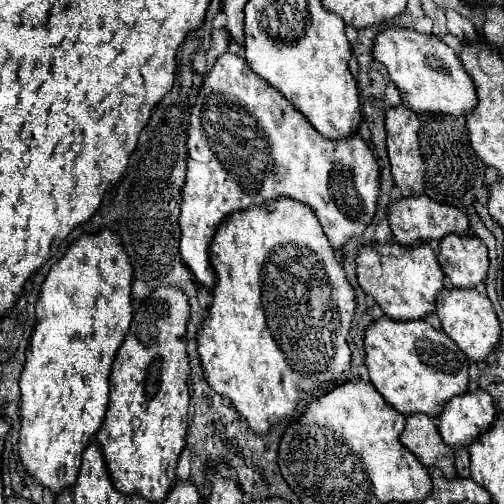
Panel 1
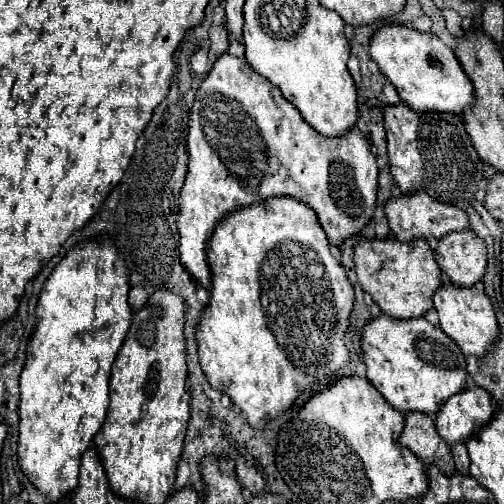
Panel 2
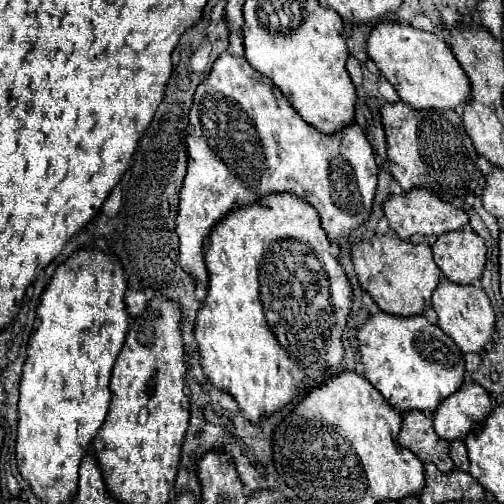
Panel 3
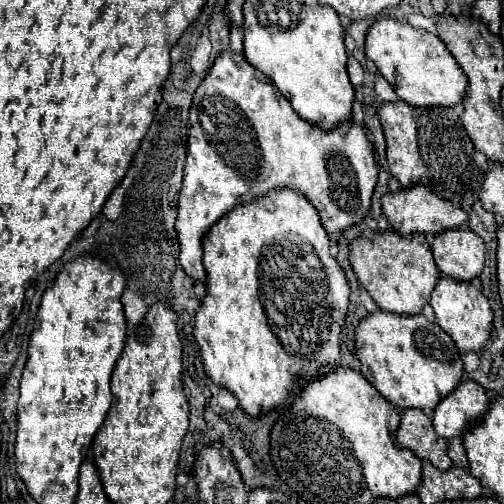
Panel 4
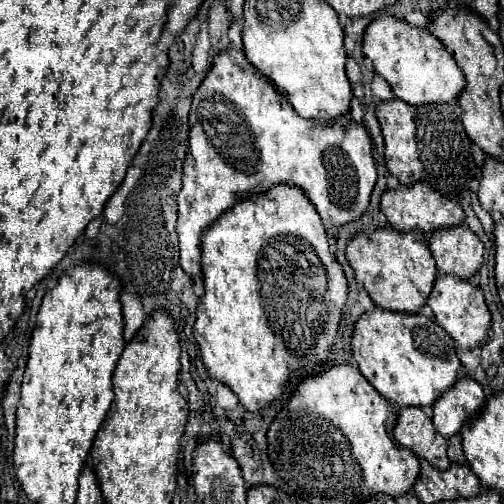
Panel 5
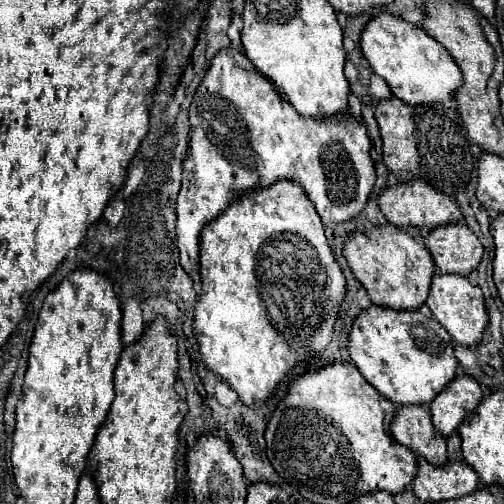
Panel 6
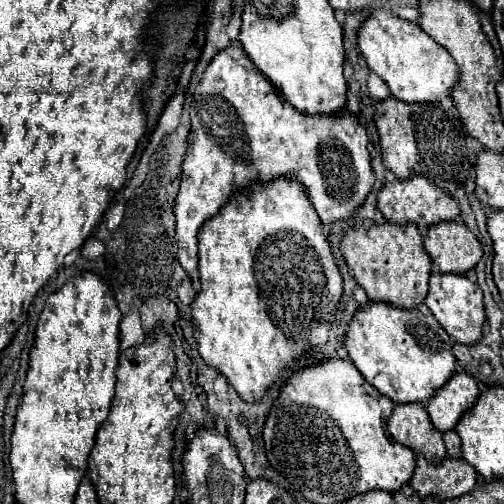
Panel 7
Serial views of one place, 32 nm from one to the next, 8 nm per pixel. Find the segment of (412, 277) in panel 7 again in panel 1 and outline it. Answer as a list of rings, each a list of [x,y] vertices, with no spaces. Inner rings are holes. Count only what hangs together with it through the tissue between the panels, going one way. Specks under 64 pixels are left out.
[[[398,242],[364,244],[356,254],[356,274],[362,290],[394,320],[426,318],[436,310],[436,294],[444,288],[444,272],[428,242],[414,242],[412,246],[402,246]]]

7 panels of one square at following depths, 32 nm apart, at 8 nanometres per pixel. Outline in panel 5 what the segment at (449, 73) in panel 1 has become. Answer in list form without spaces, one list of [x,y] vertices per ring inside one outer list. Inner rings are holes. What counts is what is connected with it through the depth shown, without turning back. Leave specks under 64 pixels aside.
[[[388,14],[378,16],[368,24],[362,38],[362,52],[368,60],[372,60],[376,74],[390,84],[396,98],[412,106],[456,102],[466,84],[462,70],[440,40],[436,40],[428,30]]]

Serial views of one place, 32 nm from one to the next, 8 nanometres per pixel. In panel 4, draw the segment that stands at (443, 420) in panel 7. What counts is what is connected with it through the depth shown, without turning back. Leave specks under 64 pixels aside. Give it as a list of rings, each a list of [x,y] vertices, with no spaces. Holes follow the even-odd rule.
[[[462,380],[462,382],[458,384],[458,388],[456,388],[454,392],[450,392],[448,396],[444,396],[444,398],[436,404],[436,408],[434,408],[432,422],[434,422],[436,434],[442,436],[442,438],[446,438],[446,440],[450,440],[452,436],[462,436],[464,430],[466,430],[466,426],[468,426],[470,422],[482,418],[482,414],[488,410],[488,402],[490,402],[490,400],[488,400],[484,388],[482,388],[478,382],[474,382],[474,380]]]

